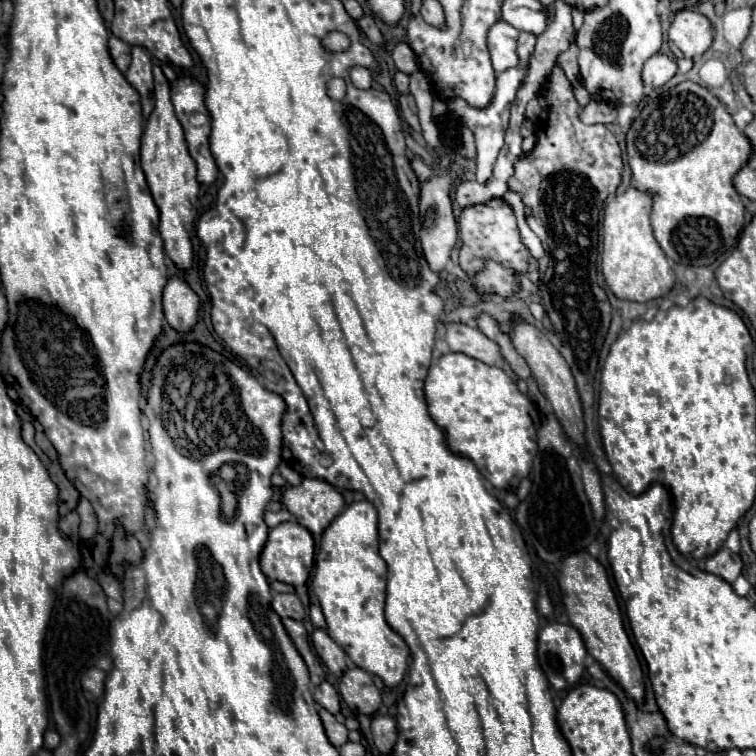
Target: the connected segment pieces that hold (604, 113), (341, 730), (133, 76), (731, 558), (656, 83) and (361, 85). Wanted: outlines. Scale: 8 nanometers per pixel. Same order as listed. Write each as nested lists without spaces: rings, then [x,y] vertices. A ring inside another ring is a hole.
[[[591,101],[583,111],[581,111],[581,119],[585,123],[603,123],[609,125],[617,119],[617,107],[609,105],[607,101]]]
[[[321,709],[319,711],[319,717],[323,721],[323,727],[325,727],[325,733],[327,733],[331,745],[337,747],[337,749],[341,745],[345,745],[347,743],[347,727],[343,723],[339,723],[327,709]]]
[[[133,45],[131,51],[131,65],[129,71],[125,73],[127,81],[139,91],[141,95],[141,105],[143,105],[143,115],[149,117],[153,111],[153,75],[151,75],[151,55],[145,47]]]
[[[721,547],[715,555],[711,555],[705,561],[705,571],[723,577],[727,583],[733,583],[739,577],[741,567],[743,567],[741,557],[733,551],[729,551],[727,547]]]
[[[657,53],[649,61],[645,61],[641,77],[643,77],[643,85],[649,85],[649,87],[657,89],[657,87],[665,85],[675,73],[677,73],[675,59],[669,59],[667,55]]]
[[[353,67],[351,69],[351,73],[349,73],[349,77],[351,77],[351,83],[357,87],[357,89],[369,89],[371,87],[371,71],[369,69],[365,69],[365,67]]]

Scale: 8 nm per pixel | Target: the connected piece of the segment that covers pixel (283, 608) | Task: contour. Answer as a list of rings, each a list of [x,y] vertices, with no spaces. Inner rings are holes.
[[[275,593],[271,605],[273,605],[273,609],[275,609],[275,613],[277,613],[279,617],[303,619],[303,615],[305,615],[299,597],[297,597],[297,595],[291,595],[291,593]]]

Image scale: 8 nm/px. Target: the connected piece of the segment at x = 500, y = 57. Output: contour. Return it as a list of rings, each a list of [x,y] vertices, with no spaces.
[[[497,21],[489,29],[487,45],[489,45],[489,53],[491,53],[495,73],[501,73],[501,71],[517,65],[517,61],[519,61],[519,57],[517,57],[517,37],[519,37],[519,31],[505,21]]]

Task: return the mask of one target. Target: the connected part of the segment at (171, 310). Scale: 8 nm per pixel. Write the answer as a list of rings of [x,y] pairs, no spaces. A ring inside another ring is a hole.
[[[169,277],[163,289],[163,313],[173,329],[189,331],[197,321],[199,297],[183,277]]]

